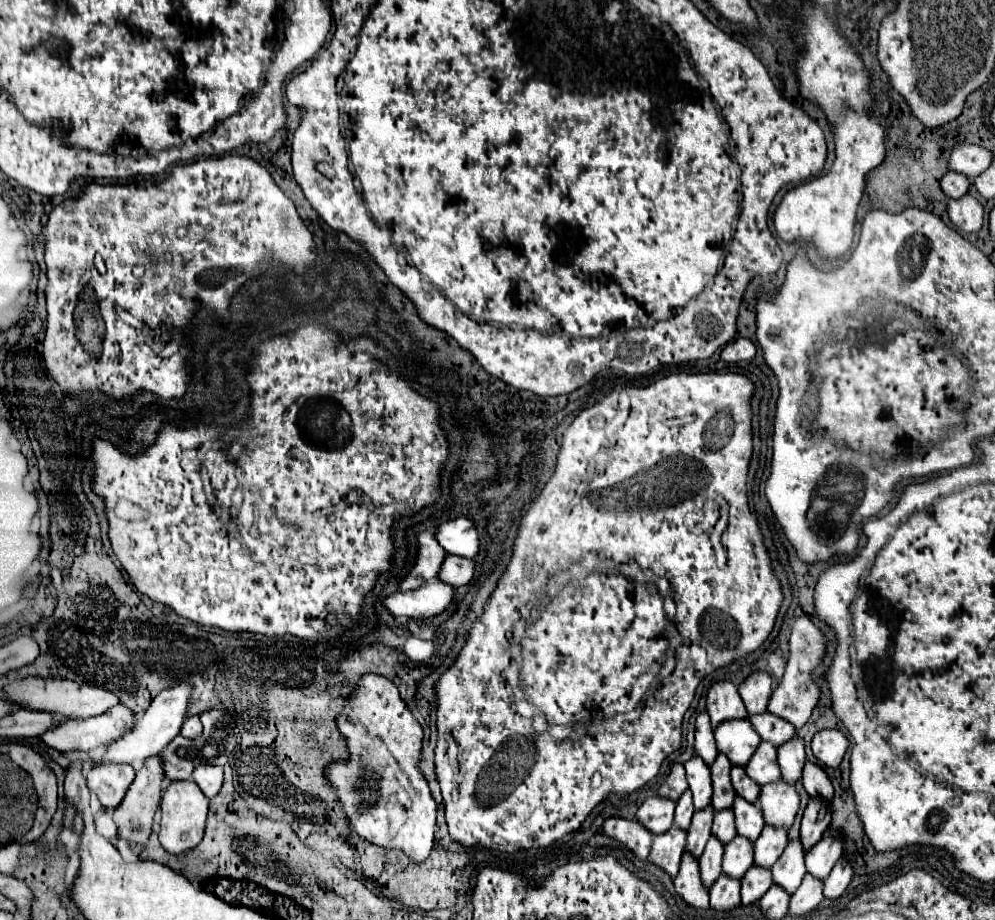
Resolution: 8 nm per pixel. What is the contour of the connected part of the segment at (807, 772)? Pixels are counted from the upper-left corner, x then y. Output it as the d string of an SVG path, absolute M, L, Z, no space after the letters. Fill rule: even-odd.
M809 761L805 763L803 785L811 797L827 797L827 799L833 797L833 785L831 785L825 769L815 763L809 763Z

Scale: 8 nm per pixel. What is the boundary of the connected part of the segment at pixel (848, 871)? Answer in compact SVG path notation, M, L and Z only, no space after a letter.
M843 857L841 861L835 863L833 871L831 871L829 877L825 879L825 889L823 889L825 897L829 897L829 899L841 897L841 893L843 893L843 891L847 889L847 885L849 885L851 877L853 877L853 867L851 867L849 861Z

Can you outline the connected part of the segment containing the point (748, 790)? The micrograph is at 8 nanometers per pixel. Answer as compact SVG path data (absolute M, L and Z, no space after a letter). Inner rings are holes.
M733 769L731 771L731 781L733 781L733 787L735 787L737 795L741 795L743 799L757 801L757 795L759 795L761 787L747 775L745 769Z

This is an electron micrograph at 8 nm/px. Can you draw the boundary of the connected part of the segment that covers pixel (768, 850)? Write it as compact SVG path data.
M765 825L763 833L755 841L755 863L761 867L771 867L783 853L787 845L787 829Z

